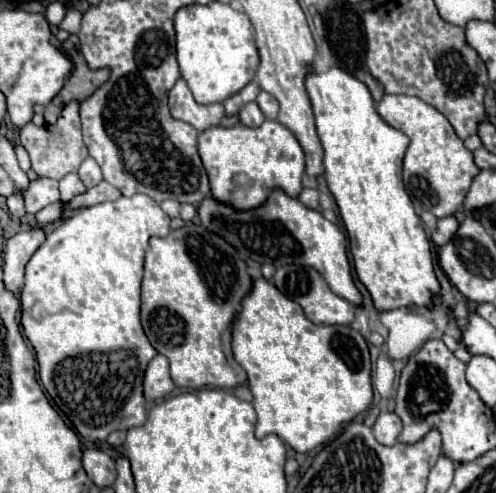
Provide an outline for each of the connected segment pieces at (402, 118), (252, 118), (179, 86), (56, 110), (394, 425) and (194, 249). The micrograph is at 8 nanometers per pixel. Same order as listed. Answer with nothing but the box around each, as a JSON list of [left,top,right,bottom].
[[377,94,479,218],[239,102,265,128],[169,80,225,132],[43,38,105,124],[373,412,401,446],[141,222,253,390]]

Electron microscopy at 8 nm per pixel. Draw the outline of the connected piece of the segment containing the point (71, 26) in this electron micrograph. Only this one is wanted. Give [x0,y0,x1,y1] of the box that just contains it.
[59,8,81,34]

